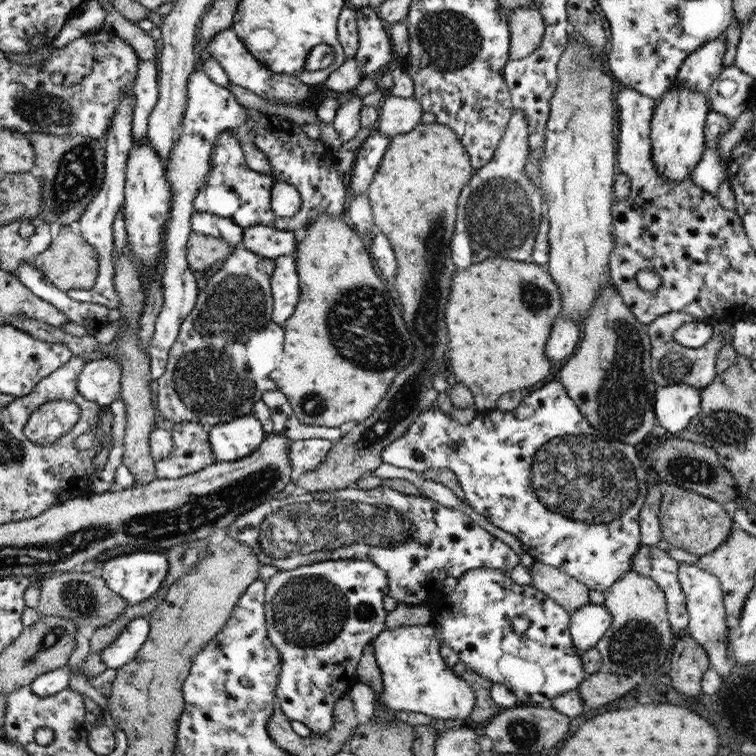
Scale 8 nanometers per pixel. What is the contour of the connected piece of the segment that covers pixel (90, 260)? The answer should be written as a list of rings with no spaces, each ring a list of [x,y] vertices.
[[[76,226],[60,227],[55,231],[50,246],[36,255],[32,263],[61,291],[88,290],[95,286],[99,276],[99,253],[95,245],[84,240]]]

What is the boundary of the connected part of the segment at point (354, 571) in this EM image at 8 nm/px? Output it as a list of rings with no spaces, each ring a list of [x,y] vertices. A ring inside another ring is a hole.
[[[346,559],[346,560],[324,560],[314,564],[307,564],[294,569],[293,571],[278,571],[271,578],[266,588],[266,620],[267,620],[267,632],[268,638],[272,641],[272,644],[278,648],[280,656],[283,656],[283,667],[280,672],[280,680],[278,680],[278,688],[276,688],[276,698],[278,708],[281,708],[284,712],[284,716],[288,720],[297,720],[306,726],[306,735],[318,736],[324,735],[324,733],[332,729],[334,725],[334,707],[336,701],[346,695],[349,690],[356,683],[359,682],[357,678],[358,661],[362,657],[362,651],[364,651],[364,645],[368,644],[370,639],[376,638],[384,630],[385,617],[387,616],[386,610],[384,610],[383,602],[384,596],[390,594],[389,580],[386,576],[384,569],[376,566],[371,560],[358,560],[358,559]]]

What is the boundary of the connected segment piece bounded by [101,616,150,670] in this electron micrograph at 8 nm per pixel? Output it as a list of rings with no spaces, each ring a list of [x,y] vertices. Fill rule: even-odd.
[[[138,616],[137,618],[132,618],[122,628],[122,632],[118,634],[118,637],[101,650],[103,660],[108,668],[114,668],[116,670],[132,661],[136,651],[144,646],[149,632],[150,625],[148,617]]]

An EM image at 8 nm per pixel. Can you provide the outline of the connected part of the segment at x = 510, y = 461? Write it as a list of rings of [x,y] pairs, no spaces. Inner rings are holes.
[[[551,381],[530,392],[525,396],[524,401],[512,411],[500,411],[493,408],[478,412],[467,425],[458,424],[442,412],[439,407],[433,406],[433,408],[422,412],[410,424],[408,432],[384,447],[381,457],[383,462],[388,462],[388,464],[400,468],[407,468],[419,474],[428,469],[449,468],[462,485],[464,498],[478,514],[485,516],[494,526],[510,532],[512,536],[516,536],[522,543],[525,553],[530,554],[536,561],[558,567],[578,582],[585,584],[590,590],[599,590],[600,592],[608,590],[616,580],[620,580],[620,576],[632,571],[632,556],[638,552],[641,544],[638,516],[642,506],[644,506],[646,492],[649,491],[651,472],[644,466],[643,460],[638,457],[634,445],[621,443],[619,440],[613,439],[606,433],[592,427],[588,420],[584,419],[578,406],[569,398],[566,388],[562,387],[559,381]]]

